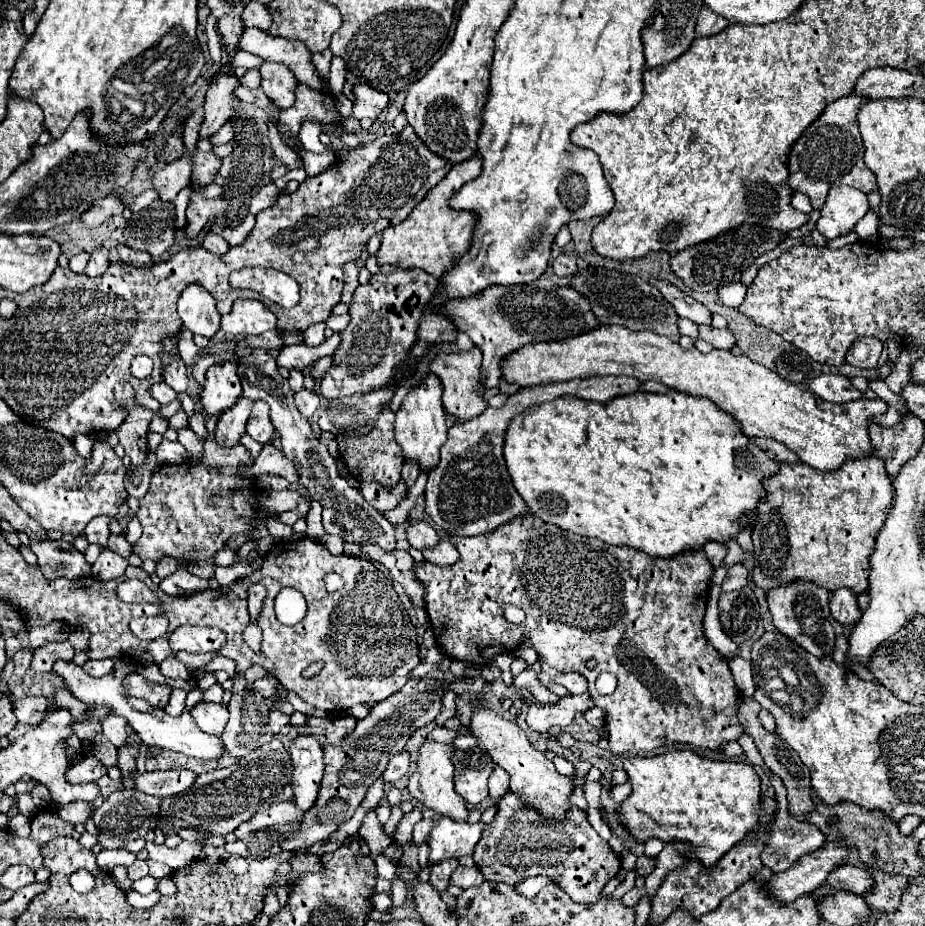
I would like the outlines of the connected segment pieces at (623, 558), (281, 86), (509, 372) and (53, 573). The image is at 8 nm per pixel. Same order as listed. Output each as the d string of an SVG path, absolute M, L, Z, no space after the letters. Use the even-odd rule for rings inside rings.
M533 514L529 516L519 516L517 520L509 520L509 524L503 524L501 528L495 528L491 534L481 534L481 536L449 536L449 542L459 550L461 558L451 564L451 566L437 566L431 564L427 560L413 564L413 572L415 578L421 582L421 586L425 588L425 610L435 634L435 642L441 650L441 654L449 660L457 660L457 662L465 662L469 666L489 666L493 664L495 656L505 654L505 652L513 652L517 650L523 642L527 642L529 646L533 646L533 650L539 654L539 658L559 670L559 672L579 672L581 676L587 678L589 682L589 694L595 702L597 708L601 708L605 712L605 728L609 732L609 750L613 754L627 754L627 752L649 752L655 750L667 742L687 742L693 746L707 746L717 750L723 742L729 740L737 740L743 734L743 728L737 720L737 706L739 706L739 692L737 686L733 682L733 676L729 672L727 666L727 658L723 654L719 654L707 640L705 632L703 632L703 616L705 616L705 606L707 606L707 592L711 588L711 574L713 574L713 566L707 560L703 550L697 552L685 552L685 556L673 556L673 560L653 560L653 556L645 556L645 552L637 552L633 548L625 548L625 546L611 546L605 544L597 538L587 538L587 536L579 536L573 532L567 532L563 528L551 526L539 518L535 518ZM507 606L517 606L523 608L525 612L525 622L523 624L511 624L505 618L505 608ZM595 658L597 666L593 670L589 670L585 666L587 660ZM601 672L611 672L617 676L617 688L611 696L601 696L595 690L595 680Z
M265 61L259 72L261 72L261 90L279 108L293 106L295 102L293 90L297 86L297 80L289 68L281 63Z
M599 324L597 328L585 334L571 336L565 340L527 344L525 348L519 348L517 352L511 352L505 360L501 360L501 380L507 384L519 384L519 388L565 382L571 378L589 378L589 376L635 376L643 382L657 380L677 392L685 392L685 394L699 396L699 398L709 398L717 408L731 414L739 422L741 430L747 432L747 436L765 436L765 438L779 440L791 452L795 452L801 462L823 472L837 470L837 466L843 464L847 456L857 458L857 456L863 456L863 452L865 454L873 452L871 440L867 434L869 420L873 416L885 414L889 408L889 404L881 398L875 398L875 400L865 398L865 400L853 400L845 404L825 402L819 396L813 396L813 392L781 380L775 372L749 360L747 356L735 356L731 350L711 350L709 354L701 354L697 348L683 350L677 342L671 342L665 336L659 336L653 332L633 332L629 328L607 326L607 324Z
M31 538L29 540L31 550L37 554L39 570L47 578L85 578L91 576L91 564L85 560L85 554L79 552L73 544L65 540L51 540L51 538Z

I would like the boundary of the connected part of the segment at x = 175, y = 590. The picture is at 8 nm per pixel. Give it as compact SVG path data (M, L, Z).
M179 568L175 570L173 574L169 574L167 578L163 578L159 582L159 588L165 592L165 594L171 594L171 596L189 596L191 592L197 592L197 590L207 590L209 584L207 580Z

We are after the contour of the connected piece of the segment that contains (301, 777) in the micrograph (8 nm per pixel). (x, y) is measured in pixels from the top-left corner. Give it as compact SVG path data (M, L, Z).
M305 734L291 740L289 752L293 762L293 796L295 804L305 812L313 806L325 768L325 752L321 752L319 736Z

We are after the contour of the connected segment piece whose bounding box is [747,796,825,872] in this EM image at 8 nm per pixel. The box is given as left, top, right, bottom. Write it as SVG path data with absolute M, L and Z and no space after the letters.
M777 796L777 810L773 816L773 822L765 822L759 828L749 830L747 838L749 840L765 838L765 848L761 852L761 860L763 860L763 866L771 868L773 872L785 872L801 856L805 856L805 854L809 854L825 844L825 834L819 832L817 826L813 826L809 822L801 822L789 814L789 802L785 796Z

